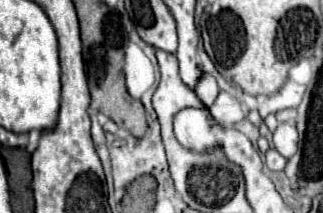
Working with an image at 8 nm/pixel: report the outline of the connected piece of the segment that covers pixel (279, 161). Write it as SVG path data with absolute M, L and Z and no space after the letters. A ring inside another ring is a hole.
M269 148L267 152L265 152L265 166L269 168L269 170L283 170L285 168L285 158L277 152L277 150L273 150L273 148Z

